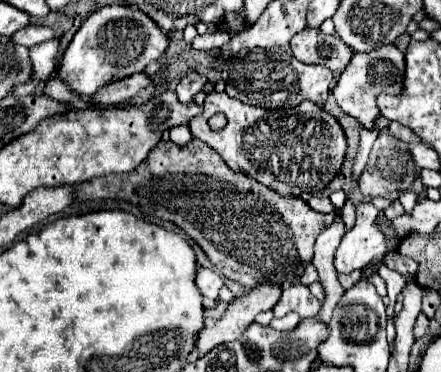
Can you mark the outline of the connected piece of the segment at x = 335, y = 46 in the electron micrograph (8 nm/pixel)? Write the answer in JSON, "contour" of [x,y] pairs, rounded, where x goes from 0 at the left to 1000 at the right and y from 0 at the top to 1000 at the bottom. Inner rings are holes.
{"contour":[[[692,75],[669,102],[660,102],[660,140],[687,172],[737,172],[755,194],[773,194],[800,140],[769,97],[737,97],[728,81]]]}

